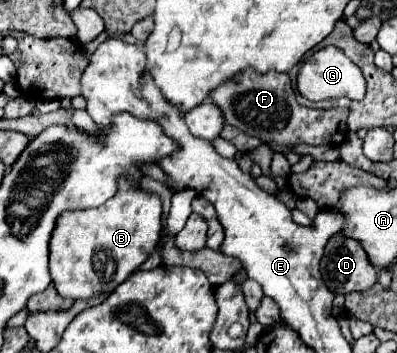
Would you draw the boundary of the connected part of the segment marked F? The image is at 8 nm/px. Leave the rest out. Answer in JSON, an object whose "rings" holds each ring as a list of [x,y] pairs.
{"rings":[[[247,68],[233,80],[219,86],[211,100],[223,110],[225,122],[239,128],[241,132],[259,138],[261,142],[275,142],[279,146],[311,146],[332,145],[332,136],[339,132],[345,136],[345,120],[349,116],[349,108],[331,108],[331,110],[315,110],[299,106],[289,82],[287,74],[269,72],[259,76],[255,70]]]}

